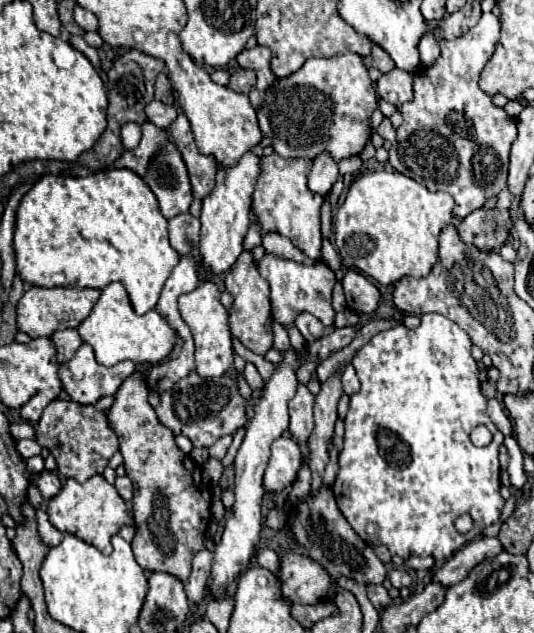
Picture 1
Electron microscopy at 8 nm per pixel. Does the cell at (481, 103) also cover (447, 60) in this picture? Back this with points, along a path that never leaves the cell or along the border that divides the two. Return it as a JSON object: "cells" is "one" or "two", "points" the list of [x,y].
{"cells":"one","points":[[481,102],[448,76]]}

